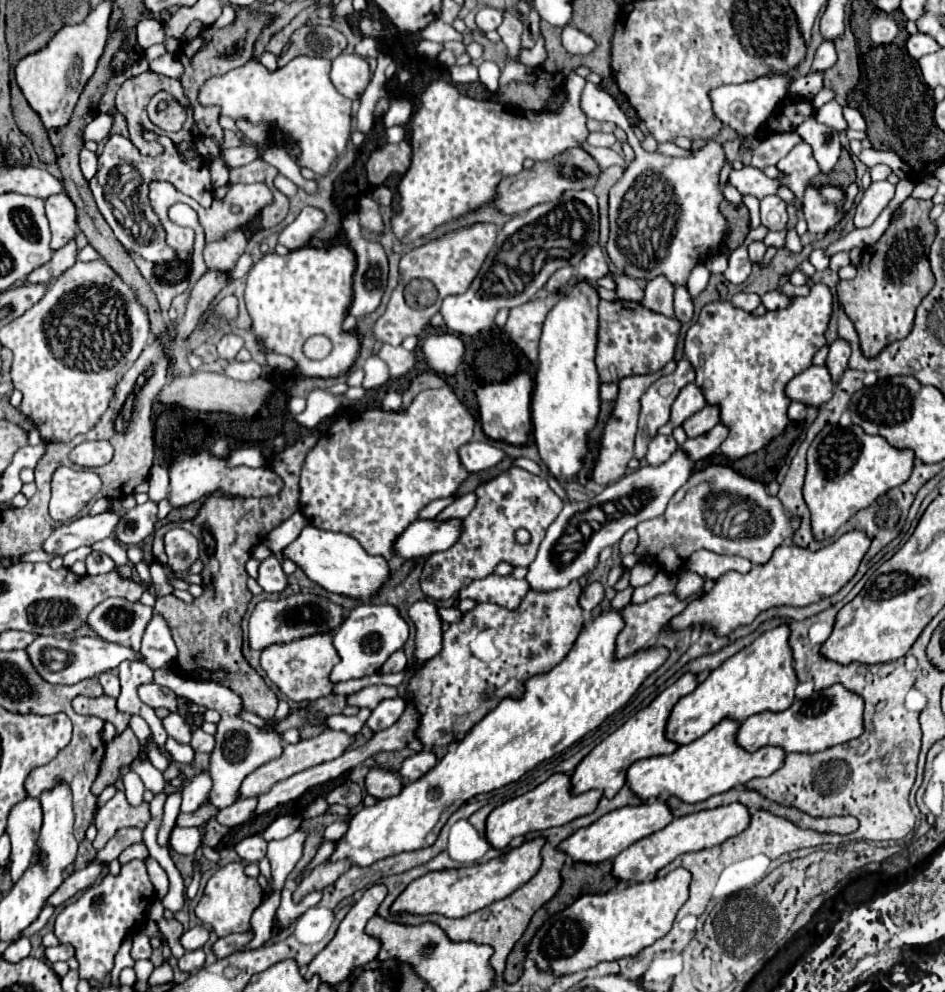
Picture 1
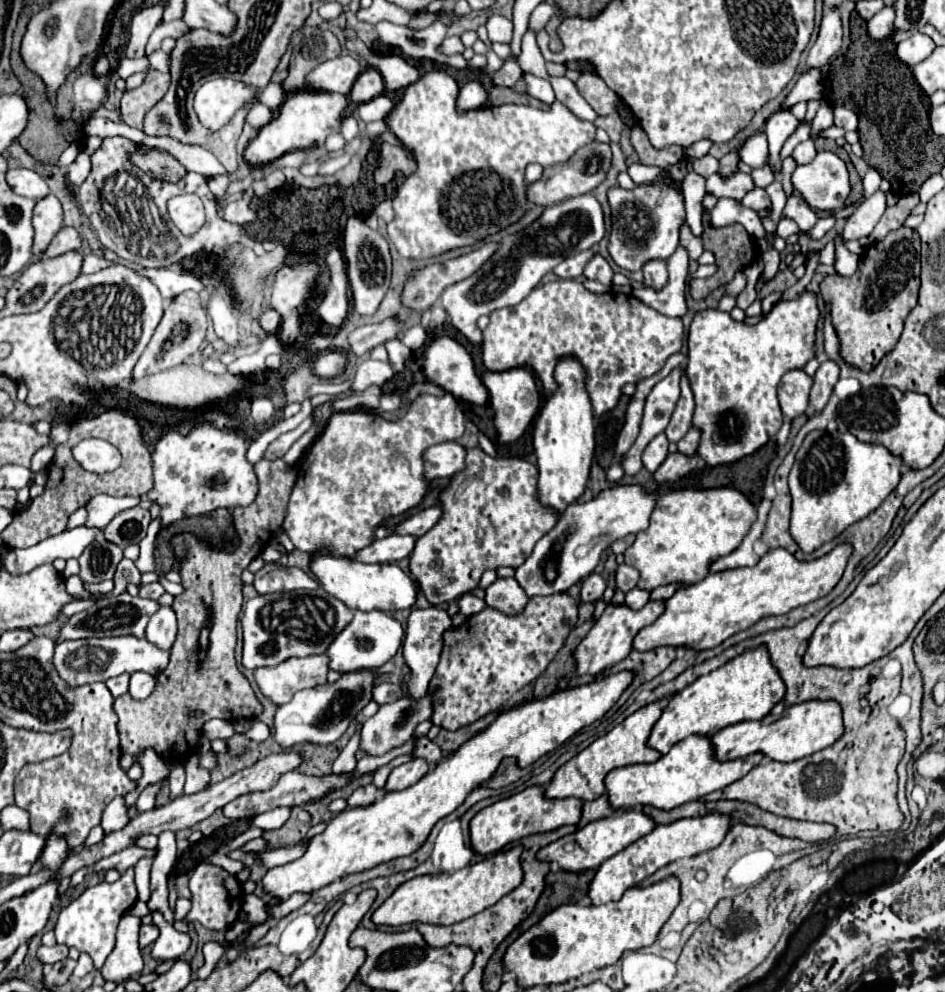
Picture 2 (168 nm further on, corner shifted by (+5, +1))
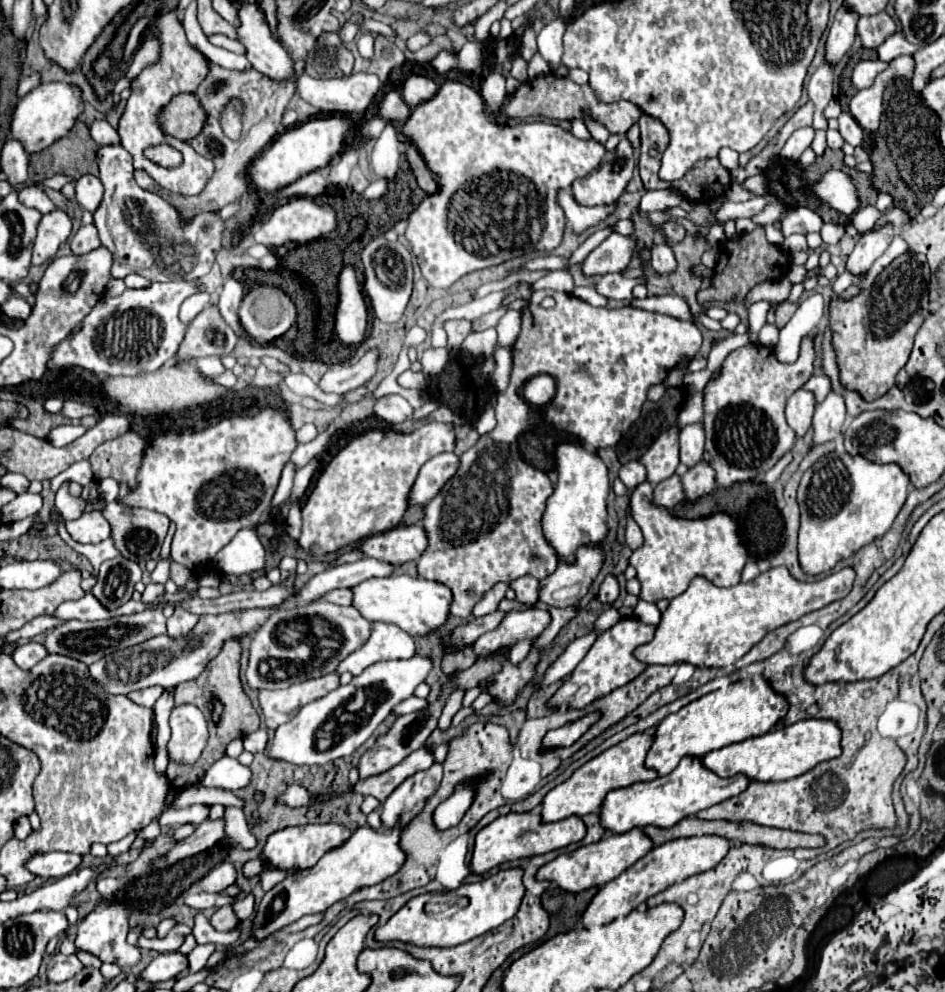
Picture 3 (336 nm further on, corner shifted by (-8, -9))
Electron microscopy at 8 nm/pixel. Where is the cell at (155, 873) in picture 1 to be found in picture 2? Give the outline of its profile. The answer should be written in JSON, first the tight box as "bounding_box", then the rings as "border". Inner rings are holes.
{"bounding_box":[151,912,191,959],"border":[[[161,912],[152,913],[153,923],[159,928],[159,937],[153,945],[151,955],[155,959],[179,959],[187,953],[189,945],[191,945],[191,937],[187,933],[179,933],[173,929],[173,925],[164,920]]]}

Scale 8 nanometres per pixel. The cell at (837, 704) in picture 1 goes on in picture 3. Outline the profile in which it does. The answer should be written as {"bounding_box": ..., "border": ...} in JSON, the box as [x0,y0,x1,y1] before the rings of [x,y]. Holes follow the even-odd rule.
{"bounding_box":[702,719,842,781],"border":[[[804,719],[794,725],[768,731],[760,737],[750,737],[740,743],[726,745],[722,749],[710,751],[702,757],[702,765],[710,771],[714,771],[720,777],[732,777],[742,773],[744,777],[752,781],[786,781],[792,777],[798,777],[810,769],[814,769],[818,763],[834,759],[842,753],[840,749],[840,729],[834,721],[828,719]]]}

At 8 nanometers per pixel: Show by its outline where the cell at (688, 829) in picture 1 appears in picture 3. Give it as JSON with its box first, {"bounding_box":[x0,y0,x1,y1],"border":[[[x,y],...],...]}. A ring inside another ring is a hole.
{"bounding_box":[582,835,730,929],"border":[[[702,835],[702,837],[674,839],[674,841],[668,841],[660,847],[654,847],[642,859],[638,859],[630,869],[626,869],[620,877],[612,879],[610,883],[606,883],[604,887],[598,889],[598,893],[594,895],[594,899],[590,901],[590,905],[586,907],[586,911],[582,915],[584,929],[612,923],[616,917],[628,915],[640,903],[644,903],[648,897],[672,887],[674,883],[680,883],[692,875],[714,869],[724,859],[724,855],[728,853],[728,845],[730,843],[724,837]]]}

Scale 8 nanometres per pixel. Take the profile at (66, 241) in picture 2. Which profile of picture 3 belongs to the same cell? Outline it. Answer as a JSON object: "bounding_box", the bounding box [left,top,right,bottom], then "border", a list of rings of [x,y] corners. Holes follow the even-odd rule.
{"bounding_box":[70,225,100,255],"border":[[[82,225],[76,231],[76,235],[70,239],[70,249],[72,249],[74,255],[90,253],[98,245],[100,245],[100,239],[98,239],[98,231],[96,231],[94,225]]]}

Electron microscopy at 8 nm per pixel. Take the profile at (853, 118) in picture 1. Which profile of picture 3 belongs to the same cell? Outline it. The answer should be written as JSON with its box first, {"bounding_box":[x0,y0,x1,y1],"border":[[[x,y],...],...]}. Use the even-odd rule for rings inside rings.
{"bounding_box":[838,113,866,147],"border":[[[840,113],[840,117],[838,117],[838,131],[844,137],[844,141],[850,143],[852,147],[862,145],[864,139],[866,139],[864,129],[858,125],[858,121],[850,113]]]}

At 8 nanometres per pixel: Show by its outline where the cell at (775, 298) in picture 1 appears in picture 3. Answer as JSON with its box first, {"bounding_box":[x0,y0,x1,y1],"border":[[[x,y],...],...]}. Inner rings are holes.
{"bounding_box":[748,301,774,343],"border":[[[756,301],[748,307],[750,311],[750,327],[748,327],[748,333],[750,333],[750,343],[756,343],[758,341],[758,331],[764,327],[766,323],[766,315],[768,311],[772,309],[774,305],[770,301]]]}

